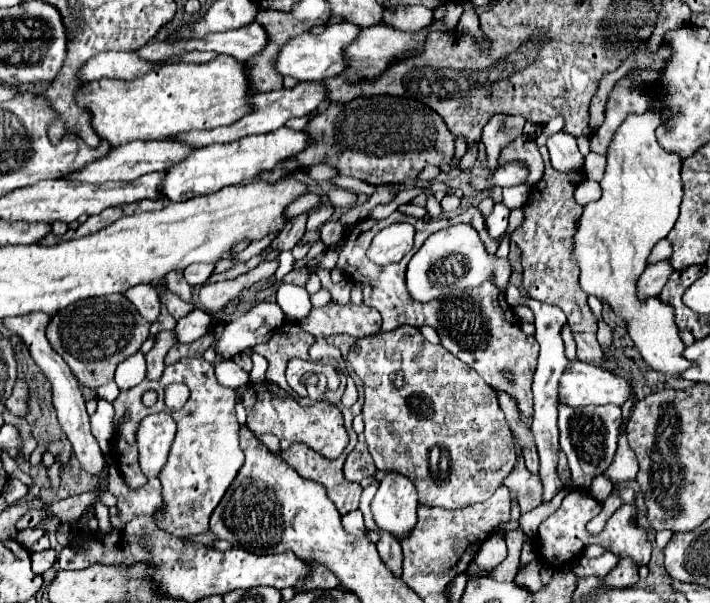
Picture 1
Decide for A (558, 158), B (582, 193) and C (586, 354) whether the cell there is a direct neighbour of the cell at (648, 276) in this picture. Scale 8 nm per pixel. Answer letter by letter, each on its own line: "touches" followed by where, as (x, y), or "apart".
A: apart
B: apart
C: apart

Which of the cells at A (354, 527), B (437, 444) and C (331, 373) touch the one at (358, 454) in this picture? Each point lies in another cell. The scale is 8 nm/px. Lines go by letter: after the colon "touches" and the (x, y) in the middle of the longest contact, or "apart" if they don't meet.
A: apart
B: touches (371, 457)
C: apart

